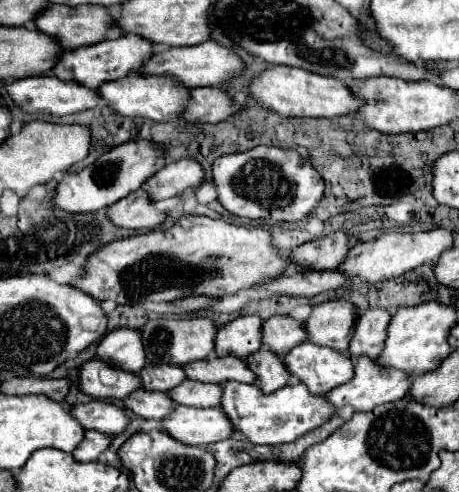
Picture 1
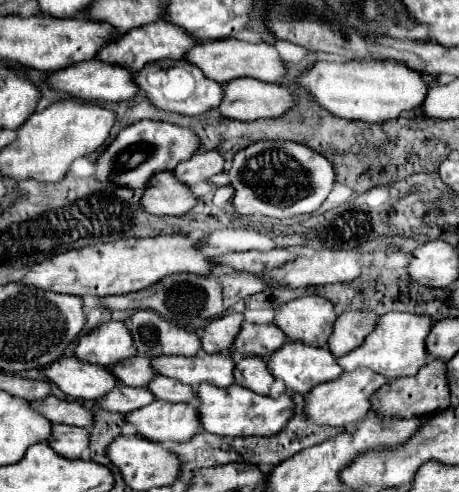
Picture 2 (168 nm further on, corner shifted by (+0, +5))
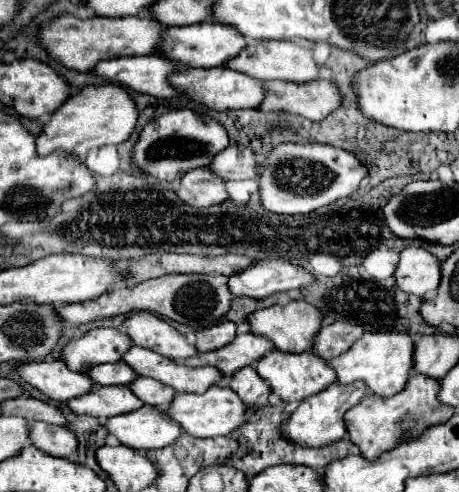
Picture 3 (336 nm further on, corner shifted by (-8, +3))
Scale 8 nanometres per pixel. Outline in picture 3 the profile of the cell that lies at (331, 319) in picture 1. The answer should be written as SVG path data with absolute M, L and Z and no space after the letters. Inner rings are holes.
M292 300L284 306L274 304L270 308L256 310L248 316L250 330L256 334L262 334L262 336L268 336L276 344L276 348L282 352L310 352L314 348L316 334L320 332L322 320L324 320L324 314L316 306L312 306L304 300Z

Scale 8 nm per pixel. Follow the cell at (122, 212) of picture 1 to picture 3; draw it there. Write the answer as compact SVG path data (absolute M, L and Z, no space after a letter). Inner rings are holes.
M196 168L188 170L188 174L182 176L176 196L192 208L208 208L224 202L228 198L228 192L222 178L208 174L206 168Z

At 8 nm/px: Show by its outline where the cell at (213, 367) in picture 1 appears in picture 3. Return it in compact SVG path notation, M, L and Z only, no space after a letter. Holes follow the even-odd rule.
M132 346L124 354L124 362L130 364L138 376L156 378L178 392L196 392L202 394L212 386L220 386L224 374L218 368L204 366L204 368L190 368L186 364L172 362L152 350L144 350L140 346Z

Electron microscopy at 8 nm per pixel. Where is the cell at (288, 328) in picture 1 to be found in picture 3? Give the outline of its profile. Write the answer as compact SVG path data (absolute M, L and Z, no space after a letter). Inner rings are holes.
M246 332L246 334L238 334L232 344L228 344L220 350L198 354L196 358L188 358L184 364L216 366L222 374L232 376L236 370L256 364L270 350L274 350L272 340L268 340L266 336L260 336L260 334Z

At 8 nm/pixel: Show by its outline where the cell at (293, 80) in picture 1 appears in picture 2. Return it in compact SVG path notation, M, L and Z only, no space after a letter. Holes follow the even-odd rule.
M320 60L310 66L300 78L298 84L306 88L320 106L332 114L348 120L362 122L386 122L400 116L412 116L426 98L428 88L436 82L436 76L416 72L404 62L396 60L352 60L352 62L326 62Z

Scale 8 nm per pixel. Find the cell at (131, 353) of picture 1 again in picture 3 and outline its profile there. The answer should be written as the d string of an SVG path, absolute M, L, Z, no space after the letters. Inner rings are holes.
M94 328L64 348L64 360L70 370L88 372L96 364L118 362L132 346L132 340L116 328Z

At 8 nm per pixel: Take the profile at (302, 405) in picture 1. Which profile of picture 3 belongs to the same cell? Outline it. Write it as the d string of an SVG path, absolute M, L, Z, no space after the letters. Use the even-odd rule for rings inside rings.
M216 386L204 394L178 394L168 408L168 414L184 428L186 434L192 434L196 438L214 438L218 436L216 432L232 432L244 426L254 410L250 410L232 388Z

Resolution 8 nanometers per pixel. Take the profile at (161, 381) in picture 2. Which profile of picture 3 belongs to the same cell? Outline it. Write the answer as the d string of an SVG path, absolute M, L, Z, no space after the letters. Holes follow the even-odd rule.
M136 378L136 382L130 384L130 390L138 394L140 400L144 400L144 404L156 406L166 410L172 404L172 398L176 398L176 390L154 380L154 378Z

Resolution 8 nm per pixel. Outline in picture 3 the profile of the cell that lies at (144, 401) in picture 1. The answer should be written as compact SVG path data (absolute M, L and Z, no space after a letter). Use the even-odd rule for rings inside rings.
M100 386L90 394L74 398L68 402L72 412L90 414L96 418L112 418L120 414L128 414L128 410L138 410L144 402L128 388L128 386Z

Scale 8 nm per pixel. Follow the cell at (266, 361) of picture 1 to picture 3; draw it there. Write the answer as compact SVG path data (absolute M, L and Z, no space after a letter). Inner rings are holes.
M246 366L232 376L230 388L236 390L240 394L240 398L244 398L244 402L248 402L248 406L252 406L252 408L268 406L268 396L272 394L270 386L264 384L264 380L256 374L256 370L252 366Z

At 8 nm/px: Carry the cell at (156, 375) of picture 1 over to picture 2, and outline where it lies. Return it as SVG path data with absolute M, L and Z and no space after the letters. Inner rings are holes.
M132 356L120 364L110 364L108 370L126 386L146 386L156 376L146 356Z

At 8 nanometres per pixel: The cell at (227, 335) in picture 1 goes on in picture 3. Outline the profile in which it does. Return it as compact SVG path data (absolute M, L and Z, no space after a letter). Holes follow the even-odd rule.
M224 320L216 326L202 328L196 332L196 348L198 352L212 352L220 346L230 344L236 338L236 324L230 320Z

